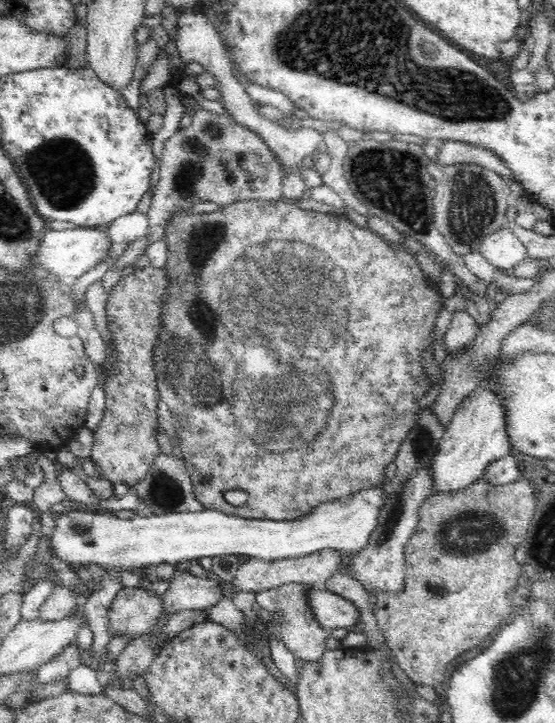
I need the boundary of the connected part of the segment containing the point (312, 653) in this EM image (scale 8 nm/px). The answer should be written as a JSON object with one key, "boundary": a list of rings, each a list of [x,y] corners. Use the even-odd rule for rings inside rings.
{"boundary":[[[284,584],[284,586],[270,588],[270,590],[255,594],[255,602],[269,614],[273,629],[299,663],[322,660],[322,656],[327,650],[326,638],[331,636],[331,630],[325,629],[318,623],[312,607],[310,607],[309,588],[314,587],[304,584]]]}

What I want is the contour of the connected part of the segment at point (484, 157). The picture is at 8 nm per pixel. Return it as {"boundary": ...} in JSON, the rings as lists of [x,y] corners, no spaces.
{"boundary":[[[447,140],[437,143],[438,154],[434,162],[444,166],[453,164],[477,164],[497,172],[505,180],[514,179],[514,173],[494,152],[478,145]]]}

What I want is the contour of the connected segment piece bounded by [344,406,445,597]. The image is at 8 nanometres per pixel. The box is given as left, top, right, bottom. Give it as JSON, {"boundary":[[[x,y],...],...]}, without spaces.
{"boundary":[[[426,407],[417,418],[416,426],[406,436],[398,450],[396,458],[396,477],[384,486],[387,493],[386,502],[382,506],[377,530],[370,540],[364,544],[360,552],[346,558],[348,564],[344,572],[356,579],[363,588],[377,597],[378,592],[400,594],[404,588],[405,546],[407,540],[416,531],[419,520],[419,509],[425,498],[433,494],[432,458],[438,452],[438,445],[444,434],[444,425],[440,423],[433,407]]]}

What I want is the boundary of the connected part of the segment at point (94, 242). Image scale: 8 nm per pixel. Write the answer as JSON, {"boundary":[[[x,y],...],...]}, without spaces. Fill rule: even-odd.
{"boundary":[[[76,227],[74,230],[50,230],[43,234],[42,242],[38,246],[37,256],[32,258],[34,265],[43,268],[45,272],[53,273],[60,277],[74,276],[78,278],[96,264],[108,260],[112,241],[105,229]]]}

